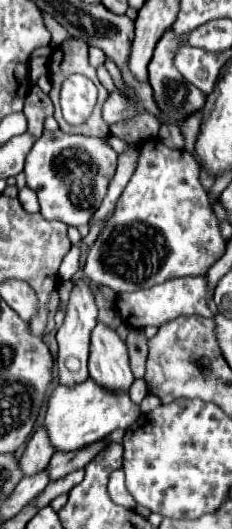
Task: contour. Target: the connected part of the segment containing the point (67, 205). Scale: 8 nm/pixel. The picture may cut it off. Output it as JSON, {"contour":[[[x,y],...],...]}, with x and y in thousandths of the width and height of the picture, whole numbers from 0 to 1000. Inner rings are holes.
{"contour":[[[185,248],[177,263],[142,274],[108,304],[116,353],[134,353],[177,388],[177,406],[211,418],[263,418],[280,425],[375,425],[401,403],[427,395],[461,350],[487,338],[504,316],[504,289],[461,278],[444,263],[366,255],[315,255],[246,248]]]}

